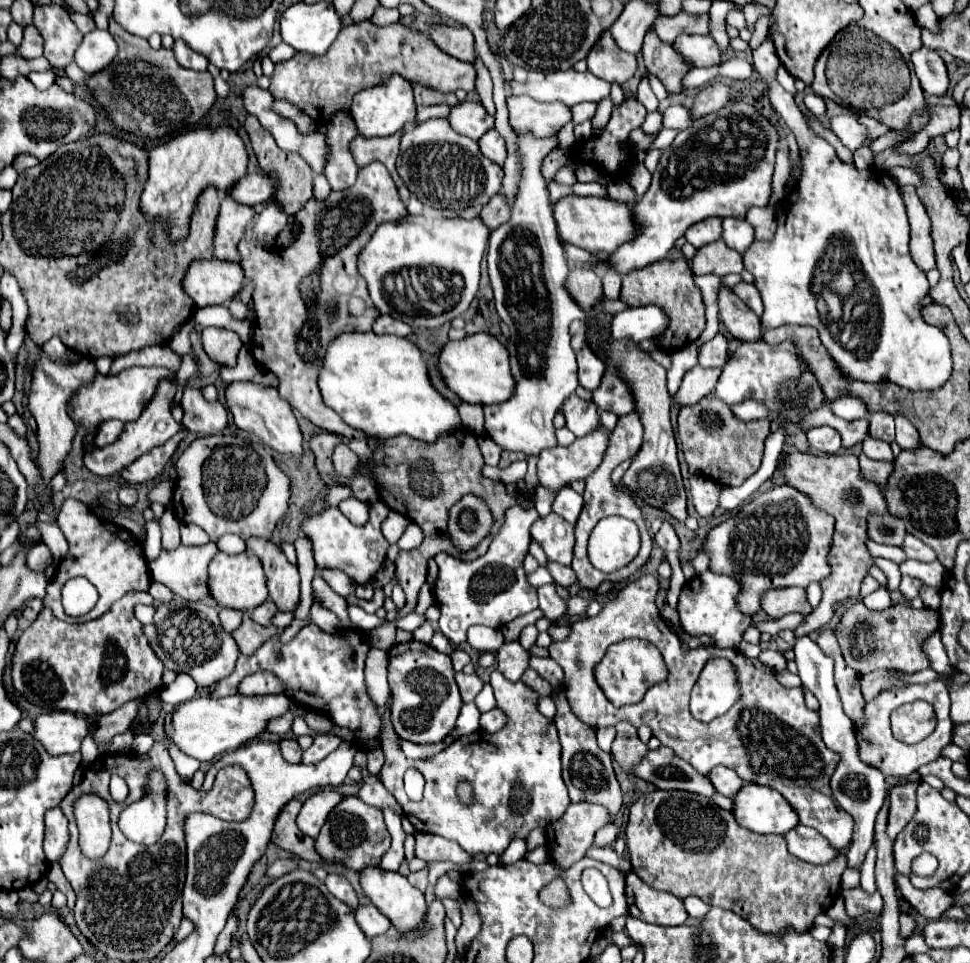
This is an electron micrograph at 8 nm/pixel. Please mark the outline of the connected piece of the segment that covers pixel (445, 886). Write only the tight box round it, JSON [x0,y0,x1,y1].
[436,877,461,899]

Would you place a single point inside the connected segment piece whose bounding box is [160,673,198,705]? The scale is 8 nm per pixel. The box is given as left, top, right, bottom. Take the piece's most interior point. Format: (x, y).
(182, 689)

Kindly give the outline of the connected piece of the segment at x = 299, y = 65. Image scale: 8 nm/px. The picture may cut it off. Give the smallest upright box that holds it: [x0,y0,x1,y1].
[270,21,476,125]

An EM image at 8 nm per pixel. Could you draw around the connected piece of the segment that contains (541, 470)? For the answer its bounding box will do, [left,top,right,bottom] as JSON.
[538,427,610,489]

